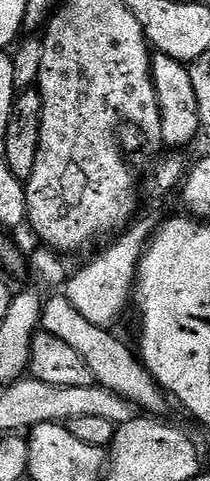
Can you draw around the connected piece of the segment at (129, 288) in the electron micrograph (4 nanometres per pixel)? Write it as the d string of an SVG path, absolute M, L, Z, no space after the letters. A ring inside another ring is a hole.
M141 215L133 219L130 227L123 234L117 235L112 244L101 256L96 256L85 268L71 273L66 285L68 301L86 318L86 322L94 322L94 326L111 329L112 323L124 312L124 307L130 304L136 286L136 271L140 260L144 257L144 250L152 238L152 233L158 227L158 220L152 216Z

